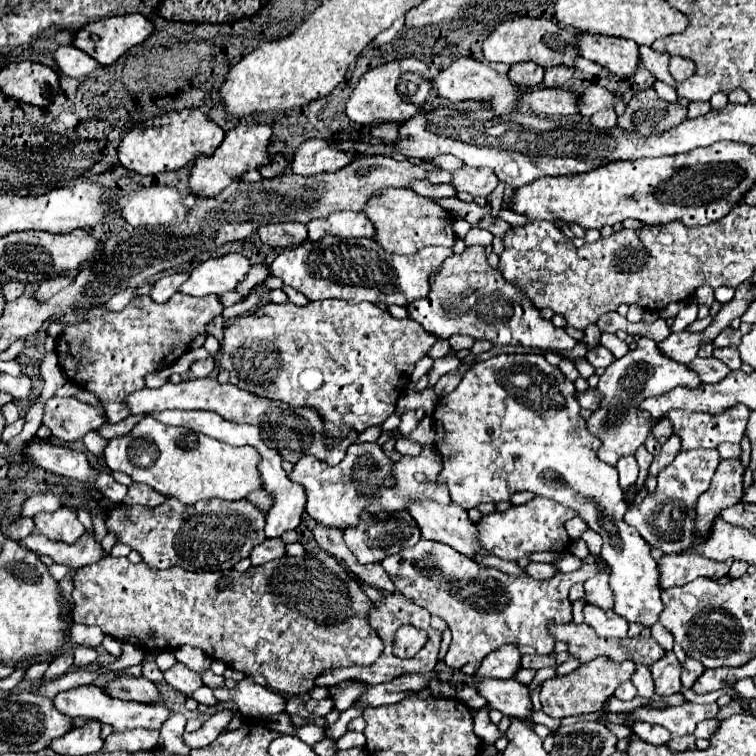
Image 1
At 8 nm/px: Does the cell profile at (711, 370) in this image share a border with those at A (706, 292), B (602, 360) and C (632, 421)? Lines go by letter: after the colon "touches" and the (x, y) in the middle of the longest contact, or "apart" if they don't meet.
A: apart
B: apart
C: touches (696, 373)

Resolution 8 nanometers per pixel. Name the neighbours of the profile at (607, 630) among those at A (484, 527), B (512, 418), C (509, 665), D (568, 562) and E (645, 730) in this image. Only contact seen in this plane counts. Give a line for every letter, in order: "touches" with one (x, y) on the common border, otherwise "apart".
A: apart
B: touches (620, 615)
C: apart
D: apart
E: apart

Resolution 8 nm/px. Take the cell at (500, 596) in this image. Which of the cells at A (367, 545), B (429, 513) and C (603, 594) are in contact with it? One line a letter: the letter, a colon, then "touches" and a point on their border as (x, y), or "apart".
A: touches (401, 550)
B: touches (448, 545)
C: touches (596, 574)

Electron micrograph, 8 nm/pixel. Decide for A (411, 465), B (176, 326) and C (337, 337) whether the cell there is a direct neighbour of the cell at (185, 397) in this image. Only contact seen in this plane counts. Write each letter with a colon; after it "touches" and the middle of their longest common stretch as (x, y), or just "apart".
A: touches (324, 460)
B: touches (129, 395)
C: touches (291, 406)

